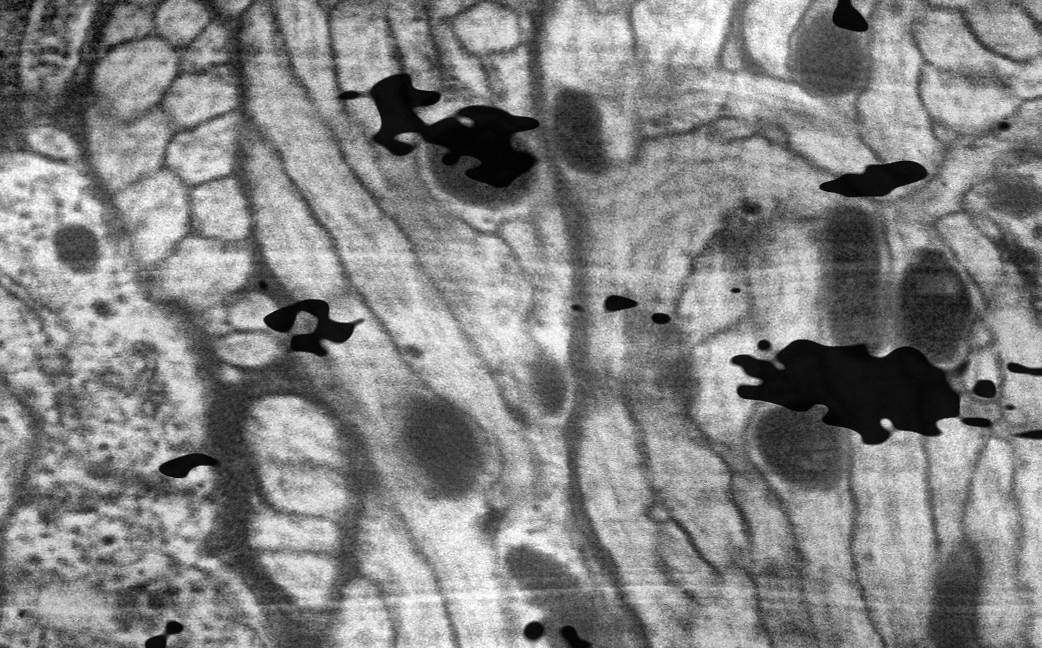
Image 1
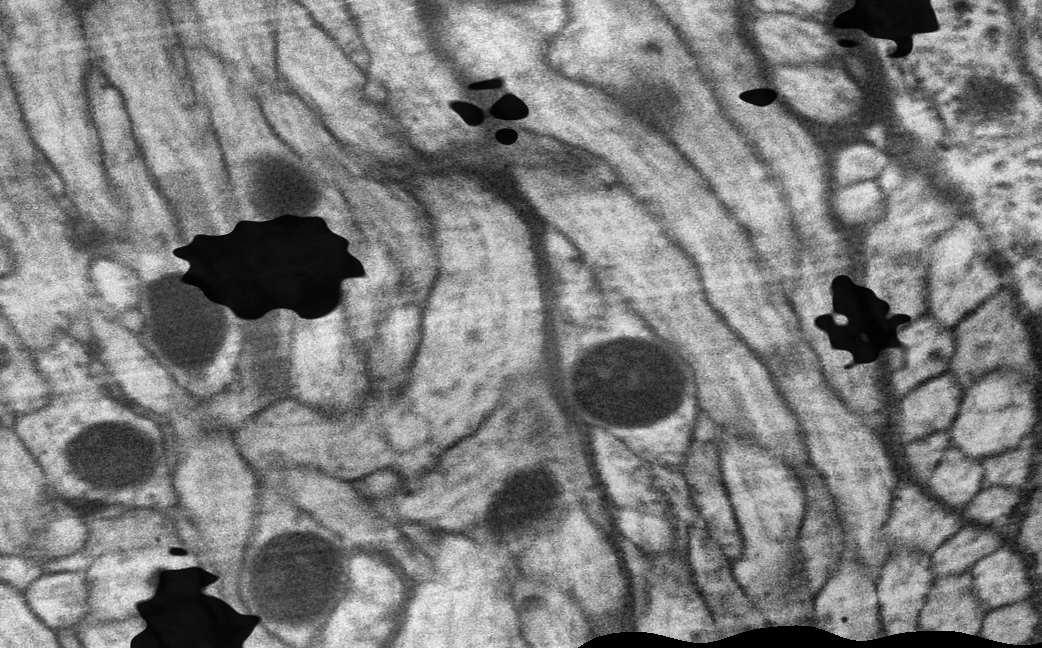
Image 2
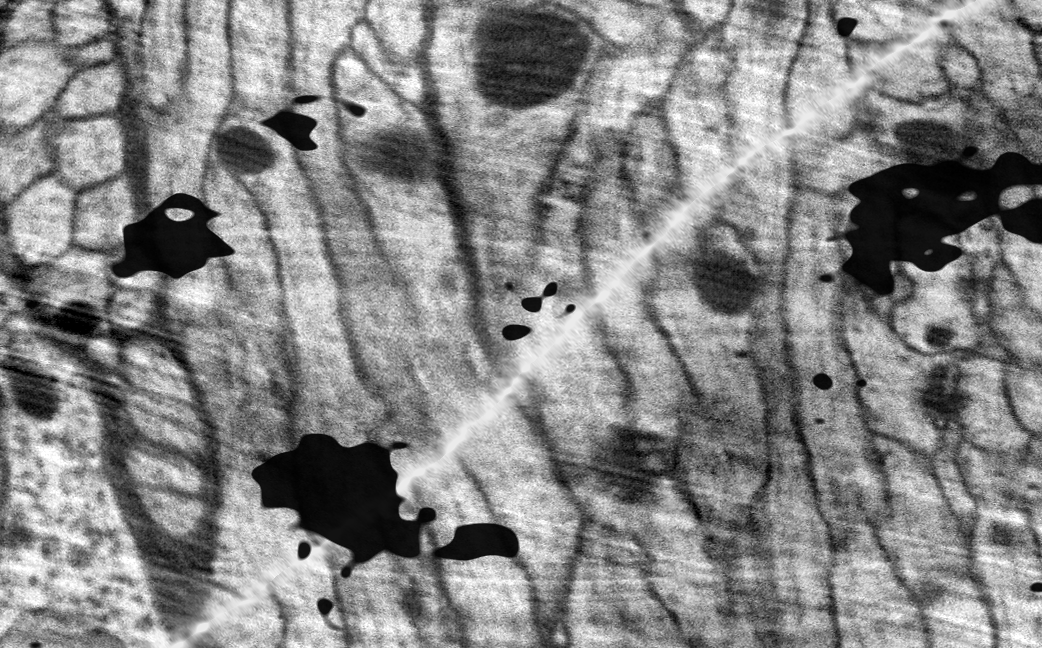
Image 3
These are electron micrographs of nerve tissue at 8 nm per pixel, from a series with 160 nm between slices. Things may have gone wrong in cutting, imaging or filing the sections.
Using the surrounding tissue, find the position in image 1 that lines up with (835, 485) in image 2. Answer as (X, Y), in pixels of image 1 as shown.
(289, 40)

